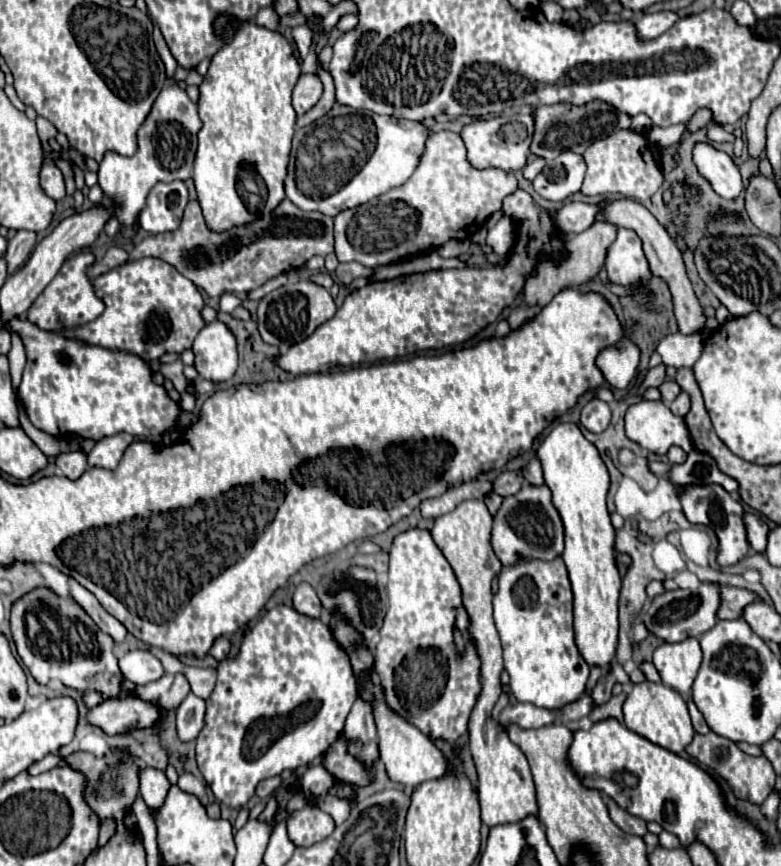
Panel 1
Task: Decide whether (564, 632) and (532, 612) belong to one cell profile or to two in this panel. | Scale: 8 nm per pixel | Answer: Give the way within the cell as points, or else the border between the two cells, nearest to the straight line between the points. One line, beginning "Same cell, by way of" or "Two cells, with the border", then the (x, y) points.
Same cell, by way of (551, 642), (542, 644)

